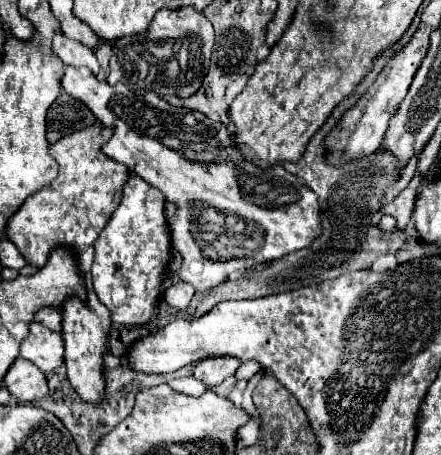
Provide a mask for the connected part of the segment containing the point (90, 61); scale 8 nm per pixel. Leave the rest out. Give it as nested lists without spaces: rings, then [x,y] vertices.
[[[62,31],[54,35],[54,53],[72,67],[88,67],[94,75],[98,73],[100,65],[96,61],[96,55],[90,47],[84,47],[84,43],[74,43],[74,39],[66,39]]]

